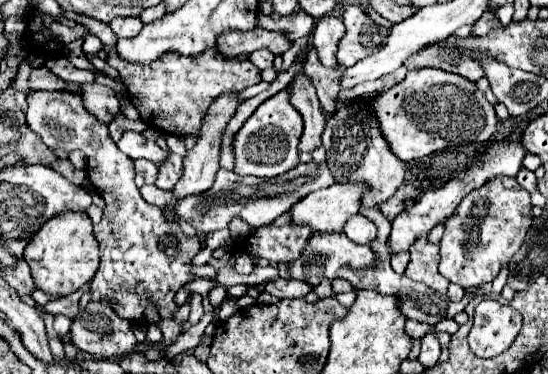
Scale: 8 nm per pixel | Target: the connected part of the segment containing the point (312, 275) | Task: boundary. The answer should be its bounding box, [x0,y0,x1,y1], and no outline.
[288,232,376,286]

